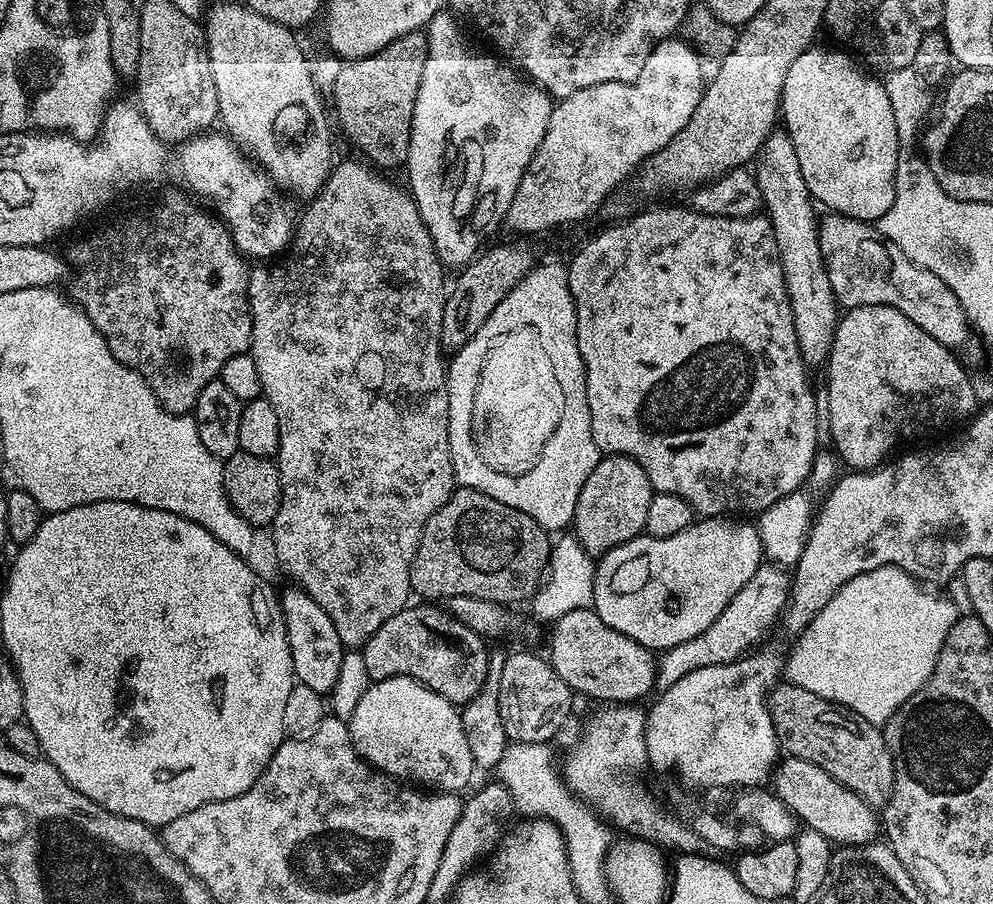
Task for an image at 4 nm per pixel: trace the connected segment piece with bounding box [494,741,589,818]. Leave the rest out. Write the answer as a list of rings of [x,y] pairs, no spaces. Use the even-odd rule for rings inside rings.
[[[509,743],[494,770],[495,779],[511,794],[513,809],[524,818],[540,817],[540,808],[589,808],[580,797],[569,790],[563,780],[558,756],[552,746],[542,743]]]

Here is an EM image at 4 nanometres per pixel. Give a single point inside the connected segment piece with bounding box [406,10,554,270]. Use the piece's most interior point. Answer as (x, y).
(478, 122)

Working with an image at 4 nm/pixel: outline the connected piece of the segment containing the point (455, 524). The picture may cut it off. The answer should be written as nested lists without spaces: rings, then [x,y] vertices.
[[[457,487],[450,499],[428,519],[422,530],[420,545],[414,554],[410,570],[412,592],[425,596],[428,599],[425,601],[428,602],[447,602],[451,596],[495,600],[505,606],[513,606],[519,600],[528,602],[544,583],[552,546],[549,533],[541,524],[534,522],[530,514],[522,514],[522,510],[514,510],[502,502],[494,502],[494,498],[478,494],[478,490]]]

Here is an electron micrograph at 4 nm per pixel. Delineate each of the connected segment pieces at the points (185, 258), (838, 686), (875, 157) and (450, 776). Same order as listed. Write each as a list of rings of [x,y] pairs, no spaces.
[[[177,191],[162,197],[149,212],[140,212],[137,216],[132,216],[129,220],[114,225],[113,228],[104,228],[101,232],[96,232],[93,236],[78,241],[69,252],[66,252],[66,259],[74,269],[74,275],[70,280],[71,299],[86,314],[86,318],[94,322],[98,334],[102,334],[102,338],[110,346],[114,358],[118,358],[118,362],[122,362],[127,368],[133,368],[147,382],[165,410],[177,414],[188,414],[195,409],[198,394],[202,394],[202,390],[206,390],[209,382],[219,377],[222,366],[226,366],[226,362],[230,362],[234,354],[248,352],[252,347],[252,311],[248,301],[250,264],[246,257],[236,249],[227,224],[213,215],[207,207],[197,203],[191,195]]]
[[[884,564],[880,568],[850,578],[850,582],[846,582],[846,586],[842,586],[842,590],[838,590],[838,594],[834,594],[834,598],[830,598],[830,602],[826,602],[826,606],[822,606],[822,610],[812,619],[807,630],[795,637],[793,644],[796,645],[793,646],[792,653],[789,651],[786,656],[784,672],[787,683],[802,686],[803,689],[810,690],[810,694],[818,694],[818,698],[828,700],[832,704],[862,717],[866,722],[877,726],[887,724],[888,719],[891,718],[897,708],[900,708],[902,702],[908,701],[929,680],[930,674],[933,673],[934,666],[937,664],[938,654],[945,644],[946,636],[954,622],[960,617],[960,612],[956,610],[955,604],[936,592],[939,591],[922,585],[919,581],[913,579],[908,572],[891,564]]]
[[[813,46],[807,48],[802,54],[798,54],[798,58],[794,58],[790,70],[786,70],[786,82],[782,86],[782,94],[780,95],[782,124],[787,131],[790,142],[794,142],[794,154],[798,154],[798,166],[802,166],[802,178],[806,178],[808,193],[812,195],[813,201],[817,205],[825,204],[828,207],[825,209],[841,216],[875,222],[879,216],[886,214],[886,210],[890,210],[890,202],[894,202],[894,194],[896,193],[896,159],[900,149],[898,146],[898,130],[894,126],[894,114],[890,110],[890,98],[886,98],[886,90],[883,83],[875,75],[865,71],[847,51],[839,51],[835,52],[832,48]]]
[[[395,676],[372,682],[346,723],[356,753],[376,771],[437,793],[460,794],[474,773],[460,713],[442,694],[417,680]]]

